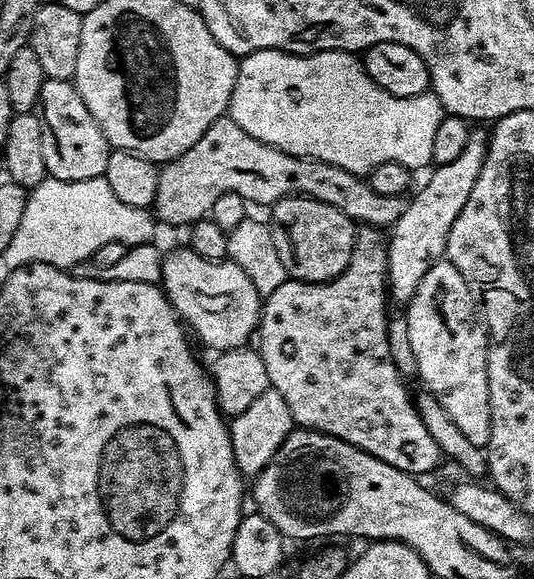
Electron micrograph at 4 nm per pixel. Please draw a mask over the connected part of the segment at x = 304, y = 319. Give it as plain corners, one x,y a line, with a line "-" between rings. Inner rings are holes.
359,225
355,249
341,275
331,281
285,280
265,297
257,330
257,348
265,359
271,388
277,390
289,406
296,426
316,429
341,439
385,463
412,475
424,475
441,462
433,435
425,431
421,415
417,415
412,394
407,394
405,379
397,371
389,355
387,322
387,243
382,228

